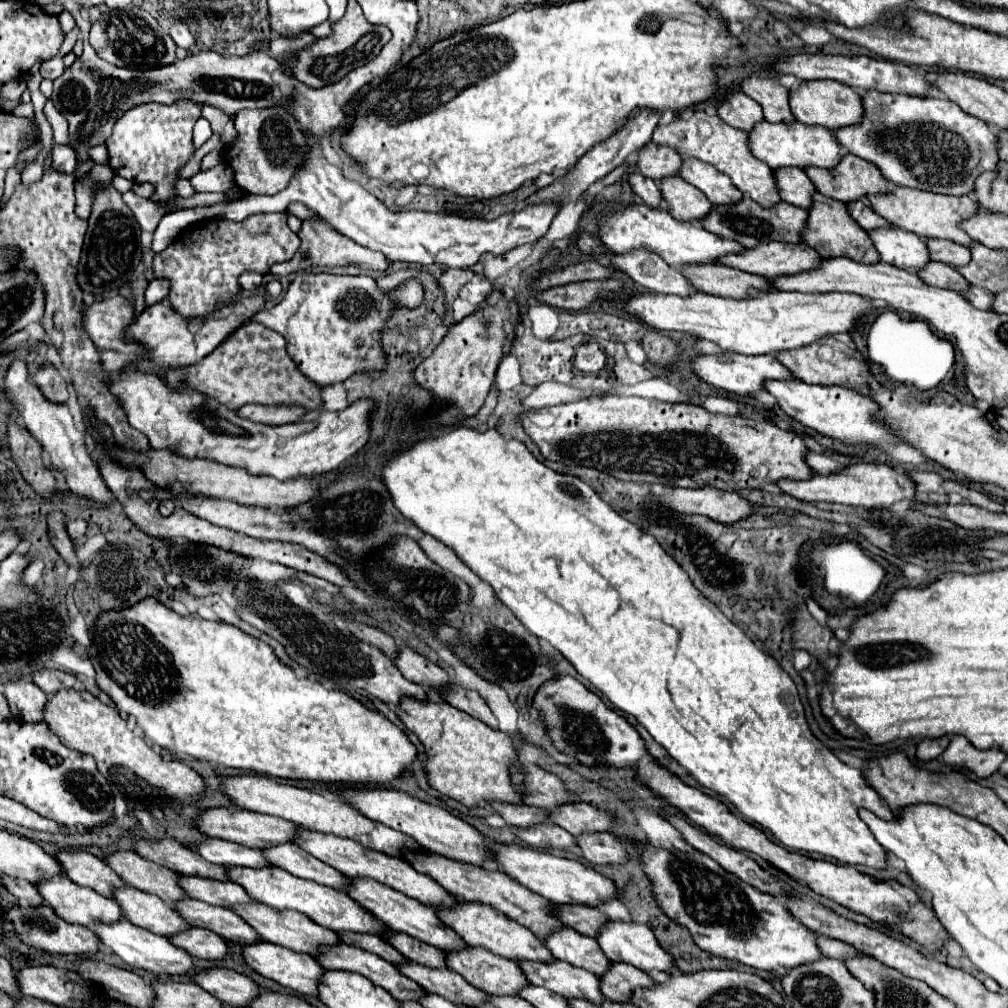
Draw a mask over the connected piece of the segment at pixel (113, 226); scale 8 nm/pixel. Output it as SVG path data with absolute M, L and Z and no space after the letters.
M112 184L98 186L92 202L90 228L84 238L84 248L76 272L80 290L88 294L106 294L122 288L134 276L140 258L142 258L140 228L138 222L134 220L134 214L130 212L130 208L126 208L122 194Z

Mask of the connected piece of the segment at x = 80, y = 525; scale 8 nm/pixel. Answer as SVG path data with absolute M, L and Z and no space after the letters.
M70 520L70 522L66 524L66 532L68 532L68 536L70 536L72 540L78 540L78 538L82 538L84 532L86 532L86 522L84 522L84 520Z

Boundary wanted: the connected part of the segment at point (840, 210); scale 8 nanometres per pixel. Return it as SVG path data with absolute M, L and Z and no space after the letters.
M816 192L812 196L812 204L808 208L806 228L802 230L802 242L810 248L816 248L816 252L820 252L822 258L848 256L848 258L852 258L856 262L864 262L864 264L874 264L880 260L874 244L866 236L866 230L862 230L854 222L854 218L846 210L846 204L838 202L838 200L830 200L830 198L822 196L820 192Z

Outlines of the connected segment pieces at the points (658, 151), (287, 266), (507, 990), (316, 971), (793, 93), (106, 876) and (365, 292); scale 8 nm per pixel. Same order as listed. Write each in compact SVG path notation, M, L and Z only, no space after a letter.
M648 142L642 150L638 150L636 166L642 172L642 176L660 182L664 176L676 176L680 172L682 156L678 156L674 148Z
M318 214L302 222L302 228L300 228L298 236L302 240L300 256L294 256L290 262L274 264L270 268L270 274L274 274L274 276L288 276L292 272L308 270L308 268L314 268L314 266L326 266L326 268L334 268L334 266L360 266L360 268L366 268L366 270L386 272L390 268L390 264L392 264L382 252L374 252L370 248L354 244L354 240L350 240L350 238L342 236L340 232L336 232L330 224L322 222L322 218Z
M486 948L452 950L446 954L446 966L490 996L514 996L528 986L514 960L502 960L502 956L486 952Z
M270 942L248 944L242 950L242 956L244 956L244 962L254 972L258 972L258 974L262 974L262 976L266 976L270 980L276 980L278 984L282 984L282 986L286 986L286 988L290 988L290 990L294 990L298 994L318 994L318 980L324 974L324 968L312 956L300 954L300 952L270 944Z
M834 80L800 82L800 86L790 90L790 110L798 122L818 124L818 126L824 126L828 130L858 124L862 120L862 114L864 114L860 94L854 92L854 88L840 84L840 82L834 82Z
M58 852L56 860L62 864L64 874L76 882L78 886L86 886L96 890L102 896L110 896L116 888L124 886L124 882L112 872L104 860L88 854L88 852Z
M296 274L284 300L272 310L254 316L274 332L286 338L286 350L298 370L316 382L328 386L344 382L356 372L382 370L386 356L382 354L380 334L390 318L392 304L416 308L424 298L424 290L416 280L386 296L368 276L334 276L334 274Z

